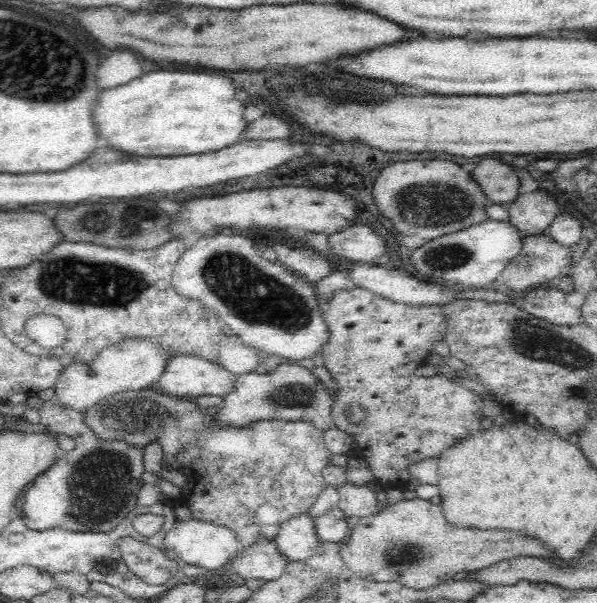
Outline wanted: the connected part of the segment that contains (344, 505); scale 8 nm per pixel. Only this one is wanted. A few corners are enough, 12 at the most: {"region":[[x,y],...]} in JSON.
{"region":[[348,481],[338,489],[346,517],[366,517],[380,508],[375,492]]}

